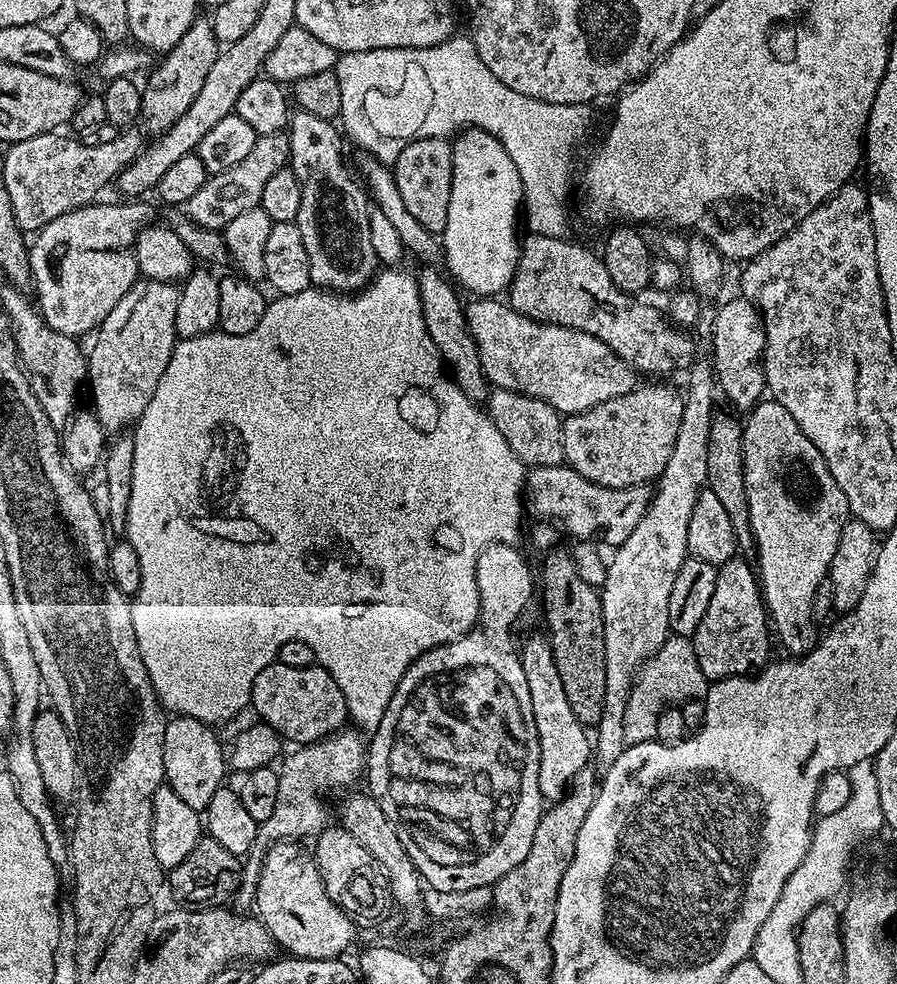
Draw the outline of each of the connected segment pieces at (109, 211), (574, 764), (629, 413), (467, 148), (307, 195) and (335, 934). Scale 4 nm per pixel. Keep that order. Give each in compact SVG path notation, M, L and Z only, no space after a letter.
M93 202L82 208L54 218L45 228L35 233L36 241L31 241L28 249L35 303L44 321L58 334L77 338L99 328L100 323L118 306L118 302L138 279L136 271L135 246L138 234L153 223L152 208L144 202L124 202L128 204L100 204Z
M547 635L532 636L519 649L522 670L526 670L526 686L530 686L530 706L534 710L534 726L538 730L538 786L545 801L563 798L578 770L589 767L594 756L594 744L587 727L580 724L570 710L562 677L554 662L552 645Z
M641 383L621 397L610 398L582 413L565 415L562 420L564 459L568 467L598 486L621 488L655 482L659 480L662 470L666 470L666 462L670 462L674 438L678 438L678 426L682 426L683 405L683 395L675 392L670 385Z
M469 126L451 141L451 146L450 214L446 214L442 233L443 261L465 293L492 298L511 285L520 261L522 240L516 237L516 223L522 220L522 178L514 158L506 154L506 146L486 130Z
M296 110L291 113L286 135L290 167L294 175L300 179L302 186L302 206L298 208L295 224L301 231L302 242L309 259L311 283L321 290L355 294L372 283L378 265L376 265L376 244L372 241L372 220L368 217L370 197L354 172L352 177L352 172L344 161L344 144L340 141L341 129L331 120L318 118L318 114Z
M299 843L274 844L266 854L256 887L255 915L275 938L277 945L293 957L302 960L343 957L356 936L357 925L326 894L313 853L296 844Z

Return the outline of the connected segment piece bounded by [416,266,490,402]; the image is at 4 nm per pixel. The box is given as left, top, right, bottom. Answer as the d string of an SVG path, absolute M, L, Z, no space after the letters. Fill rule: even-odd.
M424 266L416 276L416 285L422 298L422 316L426 318L426 330L430 330L430 338L434 338L434 346L438 346L444 367L450 373L450 378L466 394L466 398L477 402L487 401L490 385L483 373L479 348L468 329L468 318L465 305L460 302L461 293L453 283L438 272L435 267ZM452 286L454 289L452 289ZM460 295L460 296L459 296Z

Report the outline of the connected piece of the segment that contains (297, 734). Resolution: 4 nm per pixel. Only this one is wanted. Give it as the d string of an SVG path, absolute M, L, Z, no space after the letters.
M274 662L254 678L251 707L263 723L279 732L285 741L293 740L293 745L312 744L326 738L331 732L345 727L349 719L348 703L338 690L338 682L330 678L325 668L313 666L299 668Z

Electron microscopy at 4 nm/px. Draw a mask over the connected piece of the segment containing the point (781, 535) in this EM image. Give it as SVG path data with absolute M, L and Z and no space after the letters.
M764 398L747 416L748 420L743 425L744 472L746 498L749 499L749 524L756 542L754 564L758 569L760 590L764 606L768 609L771 631L788 651L785 653L799 658L807 654L818 639L814 596L818 586L828 579L838 538L841 537L844 524L850 519L848 503L846 494L842 494L842 486L834 482L834 474L830 474L830 466L826 466L818 446L814 446L814 442L802 434L802 426L794 422L786 406L774 399Z

